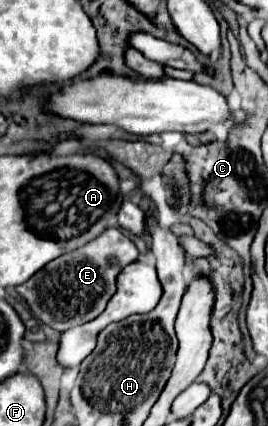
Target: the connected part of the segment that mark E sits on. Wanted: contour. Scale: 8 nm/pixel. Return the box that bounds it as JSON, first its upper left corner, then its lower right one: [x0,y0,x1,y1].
[16,228,140,332]

